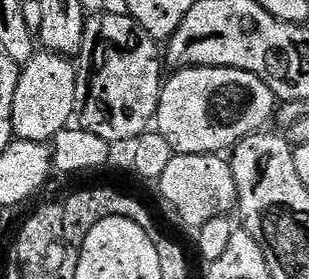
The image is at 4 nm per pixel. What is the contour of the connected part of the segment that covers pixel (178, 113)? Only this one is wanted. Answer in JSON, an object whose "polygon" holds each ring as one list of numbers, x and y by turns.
{"polygon":[[187,66,170,73,161,87,161,99,157,105,155,130,162,134,174,152,183,155,221,154,242,142,247,136,264,131,275,114,277,99,250,70,234,66]]}

